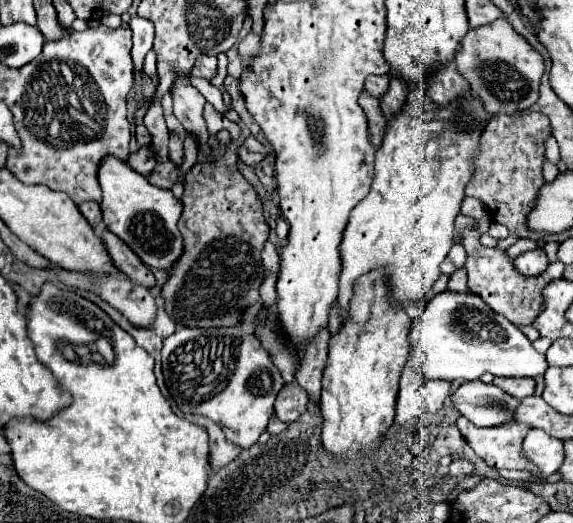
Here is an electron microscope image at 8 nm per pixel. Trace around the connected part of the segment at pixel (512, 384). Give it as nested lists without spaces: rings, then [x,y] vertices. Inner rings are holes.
[[[495,377],[493,385],[497,385],[499,389],[503,389],[505,393],[509,393],[515,399],[529,397],[535,391],[535,379],[531,379],[531,377],[523,377],[523,379],[517,379],[517,377],[513,377],[513,379],[511,377]]]

